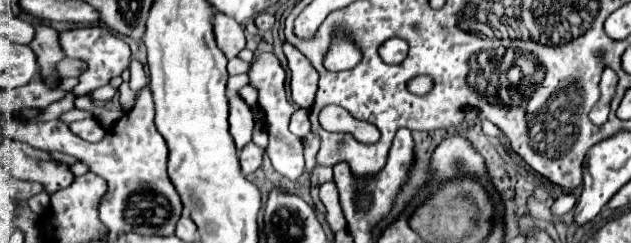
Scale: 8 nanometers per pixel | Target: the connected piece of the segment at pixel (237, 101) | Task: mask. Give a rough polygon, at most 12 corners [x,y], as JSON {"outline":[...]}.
{"outline":[[239,96],[229,98],[229,132],[237,150],[251,142],[255,122]]}

